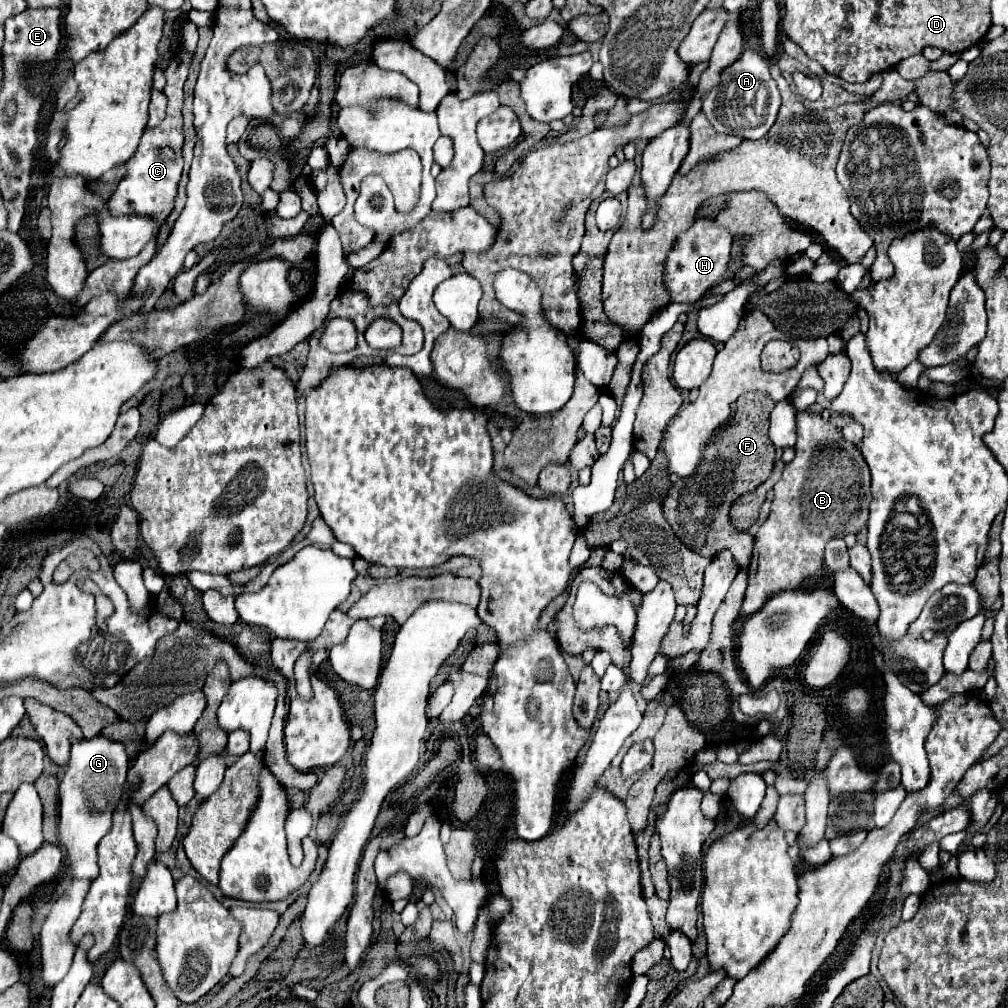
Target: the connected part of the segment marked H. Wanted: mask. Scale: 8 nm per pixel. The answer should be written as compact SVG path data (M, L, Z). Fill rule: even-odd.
M700 218L686 232L682 232L668 254L664 284L672 294L672 302L694 302L708 288L732 278L728 271L732 252L732 234L714 224L714 220Z

